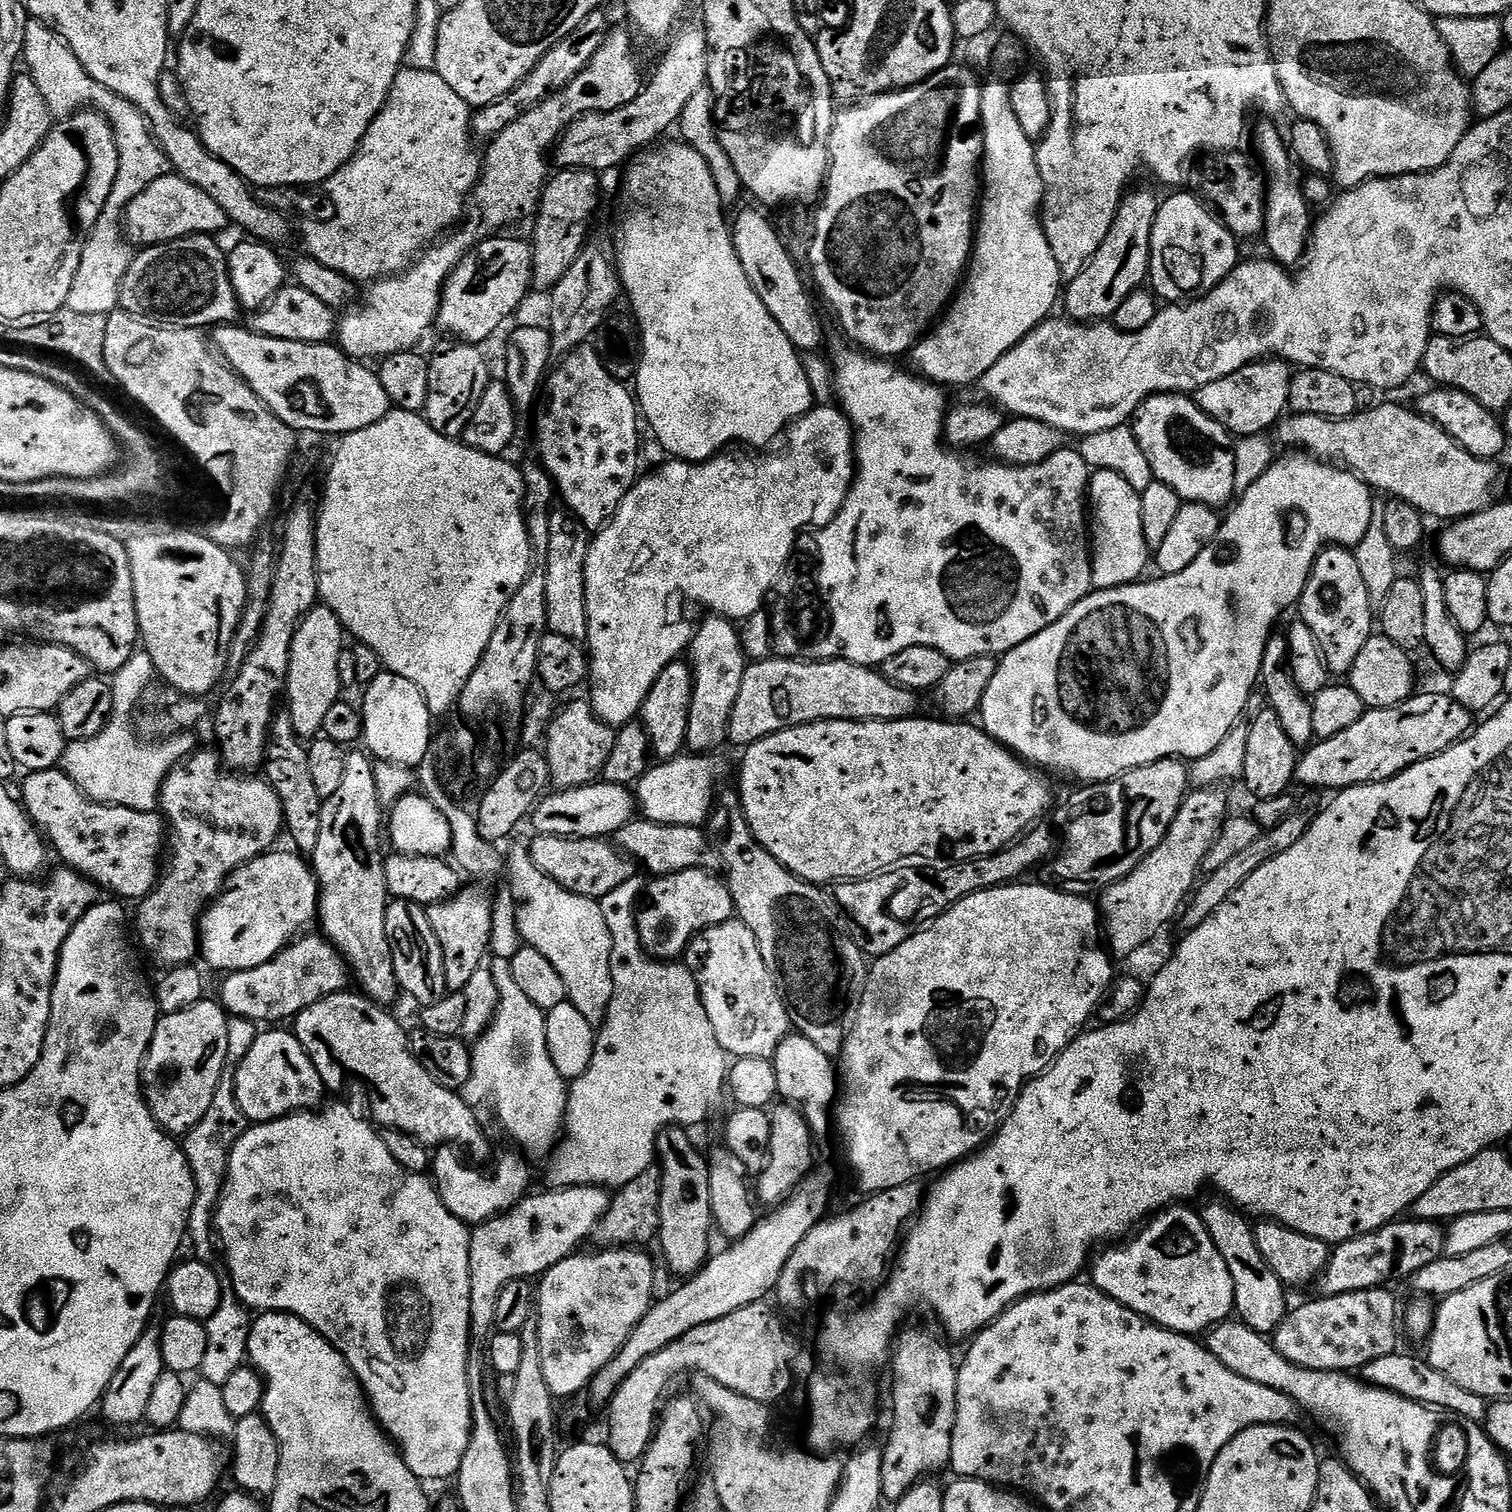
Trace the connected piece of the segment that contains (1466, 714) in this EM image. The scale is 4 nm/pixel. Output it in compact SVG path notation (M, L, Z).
M1447 691L1424 692L1421 696L1420 693L1414 694L1398 706L1367 709L1364 716L1358 718L1354 726L1342 730L1342 734L1334 734L1334 738L1316 740L1296 761L1295 783L1305 784L1305 789L1308 790L1325 790L1324 788L1343 790L1359 784L1377 784L1394 778L1418 762L1442 754L1447 748L1453 748L1472 731L1473 727L1474 713L1458 703Z

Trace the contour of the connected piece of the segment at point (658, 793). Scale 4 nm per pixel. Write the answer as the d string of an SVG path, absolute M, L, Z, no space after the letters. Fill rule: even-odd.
M681 754L673 760L653 763L634 785L639 815L656 824L691 828L703 825L703 820L712 808L712 799L715 801L718 796L716 783L720 780L720 764L716 758L712 754Z

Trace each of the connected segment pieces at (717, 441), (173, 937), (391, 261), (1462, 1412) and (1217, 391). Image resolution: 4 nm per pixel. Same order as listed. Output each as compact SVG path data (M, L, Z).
M664 144L649 147L632 157L627 165L624 180L624 196L628 199L628 209L616 228L616 244L620 249L615 249L614 259L616 271L620 274L623 295L628 296L632 303L631 315L634 317L639 335L642 337L642 351L640 352L640 365L634 377L634 399L638 405L641 417L652 427L656 440L669 453L669 457L678 460L703 462L719 456L731 440L740 444L749 444L749 449L764 450L776 435L783 433L799 416L805 416L814 406L812 400L812 384L808 381L808 372L804 369L801 353L782 334L782 326L770 318L770 310L762 306L762 298L754 294L754 286L750 286L750 278L746 278L746 270L742 270L742 262L738 262L738 254L734 250L732 229L729 221L724 221L726 205L720 199L718 186L714 186L714 174L710 174L710 166L706 166L706 158L698 154L689 144Z
M201 750L192 752L170 770L161 786L158 808L166 821L166 867L152 893L135 905L136 936L145 954L154 963L161 964L161 969L167 970L197 959L200 917L205 908L223 892L225 882L243 864L263 856L275 845L272 843L282 836L284 811L278 794L267 779L256 774L229 774L215 751Z
M408 66L399 72L388 101L370 122L370 130L366 130L352 161L324 181L323 191L328 191L327 199L334 202L336 213L323 222L315 218L305 222L307 255L357 282L375 282L411 268L425 248L437 243L465 215L466 198L471 197L480 178L482 156L476 153L472 114L473 109L434 70L419 72Z
M1393 1354L1386 1358L1378 1358L1367 1368L1363 1369L1362 1376L1367 1383L1373 1384L1375 1388L1385 1388L1391 1392L1398 1393L1408 1400L1413 1400L1419 1404L1426 1404L1433 1410L1445 1410L1449 1408L1456 1416L1461 1416L1468 1422L1484 1422L1488 1419L1489 1401L1478 1394L1470 1394L1470 1390L1462 1390L1458 1382L1446 1378L1434 1366L1428 1364L1423 1355L1420 1356L1400 1356Z
M1269 358L1197 388L1194 399L1207 416L1214 418L1233 437L1262 436L1275 429L1289 411L1288 395L1293 375L1293 369L1285 361Z

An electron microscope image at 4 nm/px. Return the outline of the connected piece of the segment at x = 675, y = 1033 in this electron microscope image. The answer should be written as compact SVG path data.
M633 878L622 882L622 886L618 886L615 890L610 890L610 894L606 894L599 900L602 918L606 918L606 926L612 935L612 945L610 946L612 997L610 998L610 1006L608 1007L606 1018L595 1033L593 1056L590 1058L588 1069L576 1080L571 1081L568 1090L568 1109L564 1115L563 1126L563 1131L566 1135L559 1141L558 1147L551 1157L551 1160L553 1159L552 1165L548 1168L548 1180L552 1183L549 1185L556 1190L590 1187L619 1190L625 1184L634 1182L634 1178L638 1178L638 1174L642 1174L642 1170L653 1167L654 1161L657 1159L656 1139L659 1138L661 1130L669 1126L689 1126L688 1124L702 1123L711 1114L712 1107L719 1102L720 1095L723 1097L726 1092L726 1077L729 1069L729 1065L726 1063L726 1053L714 1034L714 1026L710 1026L710 1018L706 1018L706 1006L702 1006L702 998L700 997L695 974L689 970L687 963L658 960L649 956L644 951L642 942L638 938L636 913L645 888L645 881L642 882L639 878Z

